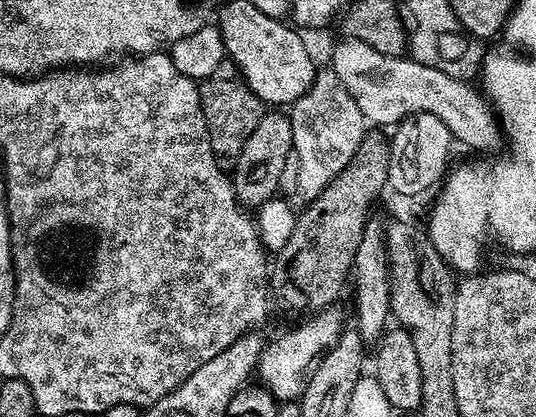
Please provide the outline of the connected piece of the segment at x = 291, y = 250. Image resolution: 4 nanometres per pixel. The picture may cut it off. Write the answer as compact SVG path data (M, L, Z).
M368 132L365 133L362 144L358 144L358 152L354 152L354 156L350 160L346 168L342 168L342 172L338 172L338 176L334 176L334 180L330 180L330 184L324 191L319 194L316 198L311 199L307 203L308 206L303 211L302 209L297 213L296 223L294 224L294 232L290 232L290 240L286 240L286 244L280 250L275 251L274 261L270 266L270 294L276 302L284 310L289 310L292 314L300 314L299 316L311 316L318 313L319 310L325 310L328 306L337 305L341 300L340 293L344 290L344 282L349 281L350 275L352 273L352 261L354 256L358 252L358 244L362 244L362 232L364 231L364 226L368 222L370 217L370 211L368 209L372 206L372 201L379 196L383 190L386 190L388 186L388 165L390 164L390 142L387 137L383 138L383 133L380 132Z

